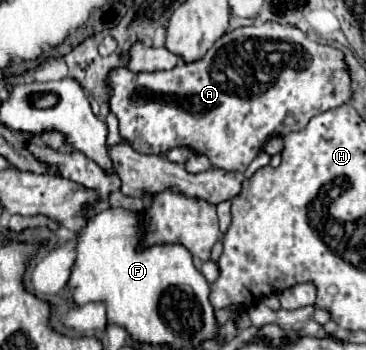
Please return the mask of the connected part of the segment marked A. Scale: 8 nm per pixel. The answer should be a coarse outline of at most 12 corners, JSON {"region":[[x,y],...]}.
{"region":[[266,21],[108,73],[140,153],[244,173],[350,101],[340,49]]}

